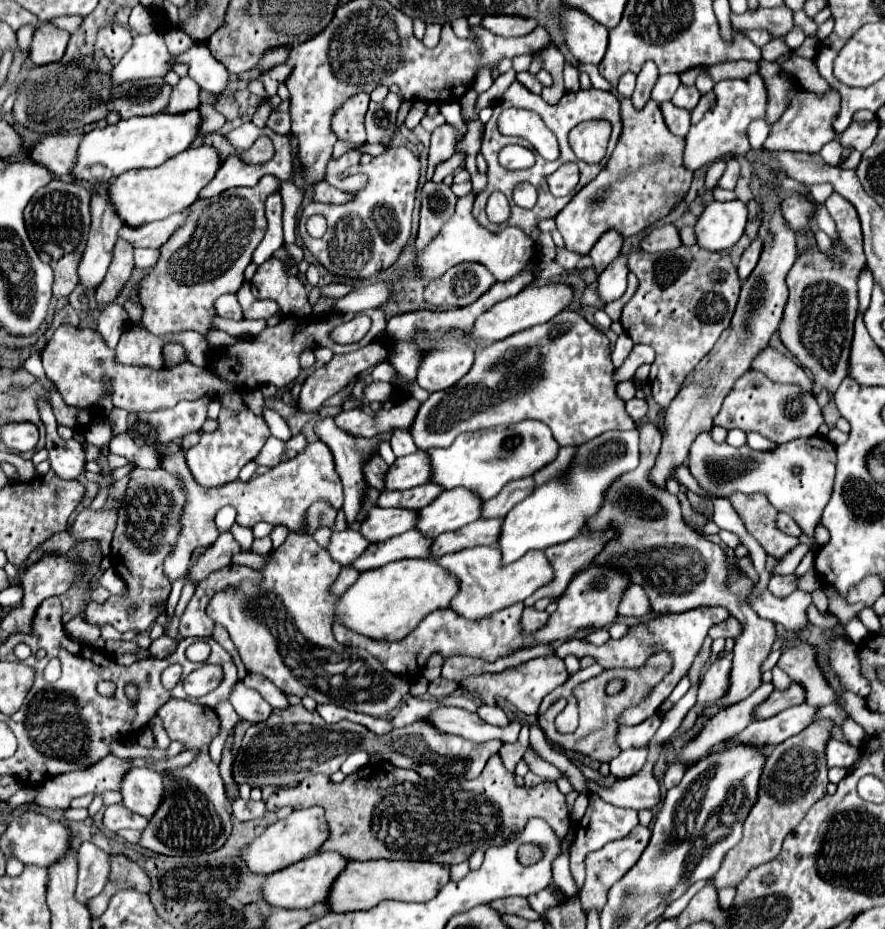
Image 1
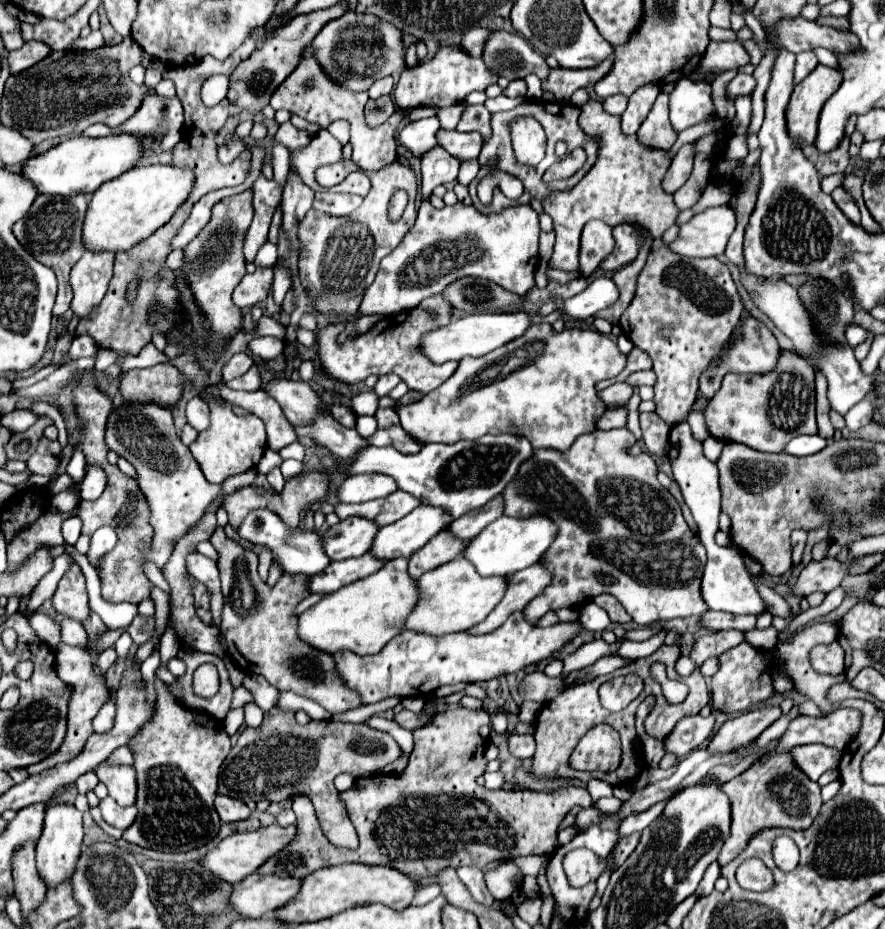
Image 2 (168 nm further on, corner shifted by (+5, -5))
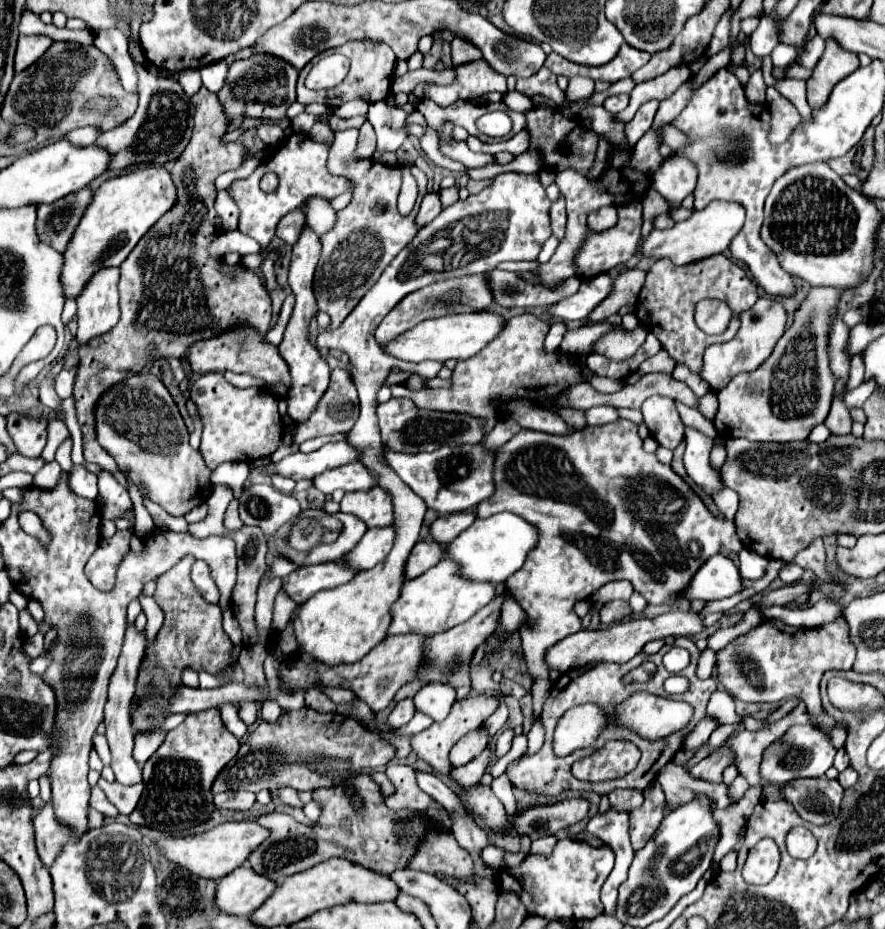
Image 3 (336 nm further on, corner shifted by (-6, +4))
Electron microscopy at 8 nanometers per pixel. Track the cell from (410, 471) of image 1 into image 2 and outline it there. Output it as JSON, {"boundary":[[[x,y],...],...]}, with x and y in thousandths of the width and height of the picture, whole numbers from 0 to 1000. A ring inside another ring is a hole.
{"boundary":[[[423,508],[423,510],[393,512],[386,519],[382,534],[384,534],[384,540],[416,540],[416,538],[441,534],[443,530],[447,530],[447,521],[443,512]]]}

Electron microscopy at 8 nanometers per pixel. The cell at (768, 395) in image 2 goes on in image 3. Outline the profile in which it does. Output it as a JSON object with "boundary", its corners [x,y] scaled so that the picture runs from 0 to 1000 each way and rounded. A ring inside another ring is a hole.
{"boundary":[[[916,309],[912,320],[905,324],[903,333],[898,335],[898,343],[894,352],[885,358],[876,378],[869,382],[864,391],[851,402],[837,402],[826,412],[810,423],[812,427],[812,442],[806,451],[806,457],[812,470],[842,470],[846,475],[907,475],[916,466],[916,462],[932,453],[944,419],[944,404],[937,395],[934,382],[934,365],[939,356],[939,343],[946,341],[946,328],[950,322],[950,313],[944,309]]]}

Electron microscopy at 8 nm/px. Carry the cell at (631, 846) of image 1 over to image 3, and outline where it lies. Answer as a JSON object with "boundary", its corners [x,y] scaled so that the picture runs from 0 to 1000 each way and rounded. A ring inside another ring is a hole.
{"boundary":[[[736,843],[736,847],[731,847],[727,851],[729,862],[722,871],[713,873],[713,886],[711,886],[711,901],[713,910],[718,910],[718,914],[727,912],[742,895],[747,882],[751,879],[751,856],[749,849],[745,847],[745,843]]]}

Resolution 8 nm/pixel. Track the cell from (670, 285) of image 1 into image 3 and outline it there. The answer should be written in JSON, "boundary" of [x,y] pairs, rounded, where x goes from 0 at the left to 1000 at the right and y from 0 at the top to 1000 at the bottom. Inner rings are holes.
{"boundary":[[[806,274],[803,279],[794,279],[790,283],[781,283],[774,287],[765,287],[756,279],[745,279],[731,294],[729,307],[727,307],[720,328],[718,328],[718,339],[720,339],[724,352],[733,352],[733,354],[747,352],[751,356],[751,361],[742,363],[742,365],[747,367],[749,376],[754,376],[754,380],[765,391],[774,391],[774,393],[779,393],[779,397],[783,402],[790,402],[794,378],[806,369],[824,367],[835,354],[835,337],[849,333],[855,322],[858,322],[855,307],[844,298],[844,294],[837,287],[833,287],[819,274]],[[797,320],[824,324],[824,330],[831,335],[831,341],[826,343],[826,348],[817,361],[792,358],[792,354],[783,346],[785,326]]]}

